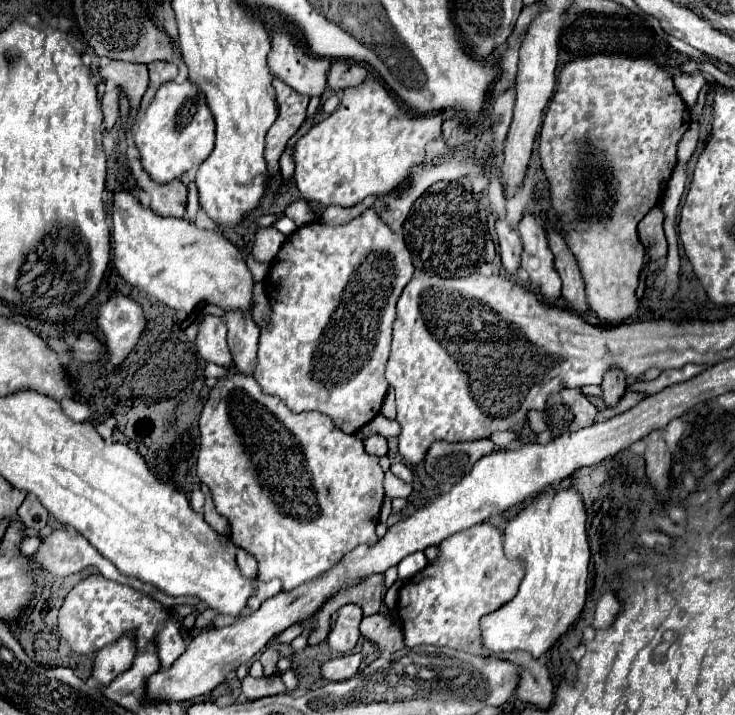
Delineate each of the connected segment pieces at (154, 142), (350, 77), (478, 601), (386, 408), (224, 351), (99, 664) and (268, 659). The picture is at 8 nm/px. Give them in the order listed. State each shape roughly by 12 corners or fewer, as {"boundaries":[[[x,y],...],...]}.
{"boundaries":[[[171,80],[133,138],[155,182],[211,154],[215,120],[191,80]],[[335,60],[329,88],[341,92],[367,78],[367,70],[351,60]],[[489,522],[443,540],[399,590],[405,646],[487,656],[479,620],[523,560]],[[392,387],[386,394],[381,414],[389,420],[397,416],[395,392]],[[223,318],[199,322],[195,348],[219,366],[231,364]],[[123,634],[97,650],[93,678],[109,686],[131,668],[135,636]],[[267,648],[261,654],[263,676],[275,674],[279,652]]]}

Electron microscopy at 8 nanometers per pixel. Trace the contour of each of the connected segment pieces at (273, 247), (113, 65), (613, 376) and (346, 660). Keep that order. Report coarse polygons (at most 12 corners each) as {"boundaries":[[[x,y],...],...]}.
{"boundaries":[[[273,226],[255,234],[253,256],[273,262],[281,248],[281,232]],[[111,60],[101,64],[105,82],[121,86],[139,112],[147,90],[147,66]],[[623,370],[603,376],[603,400],[615,406],[625,394]],[[347,654],[321,664],[329,682],[349,680],[361,664],[361,654]]]}

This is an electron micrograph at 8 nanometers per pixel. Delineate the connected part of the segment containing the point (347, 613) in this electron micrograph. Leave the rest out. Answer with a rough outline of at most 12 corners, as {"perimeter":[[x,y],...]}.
{"perimeter":[[355,604],[337,610],[329,630],[331,650],[351,652],[361,636],[363,612]]}

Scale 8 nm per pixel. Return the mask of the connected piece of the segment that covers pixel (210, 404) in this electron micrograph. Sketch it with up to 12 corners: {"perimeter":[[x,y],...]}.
{"perimeter":[[235,364],[197,476],[257,578],[375,544],[379,458]]}

